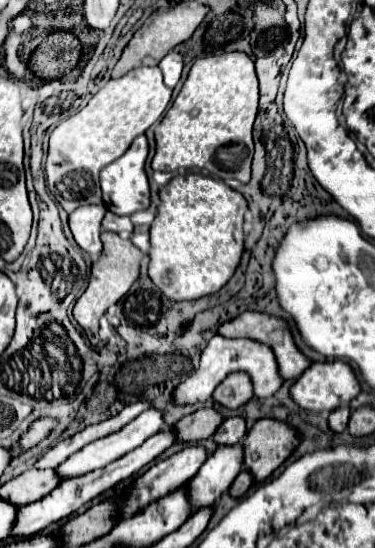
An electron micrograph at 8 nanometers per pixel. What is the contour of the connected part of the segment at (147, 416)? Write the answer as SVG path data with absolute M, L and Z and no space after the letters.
M147 409L147 411L143 411L139 417L135 417L131 423L127 423L127 427L123 427L121 431L111 433L111 435L107 435L107 437L103 437L103 439L97 439L97 441L85 445L81 451L77 451L77 453L71 455L65 463L61 463L61 467L57 467L57 473L67 479L67 477L77 477L77 475L85 475L85 473L89 473L89 471L101 469L101 467L105 467L107 463L113 463L113 461L117 461L119 457L123 457L125 453L133 451L135 447L139 447L141 443L145 443L151 435L155 435L155 433L161 431L161 429L163 429L161 411Z

